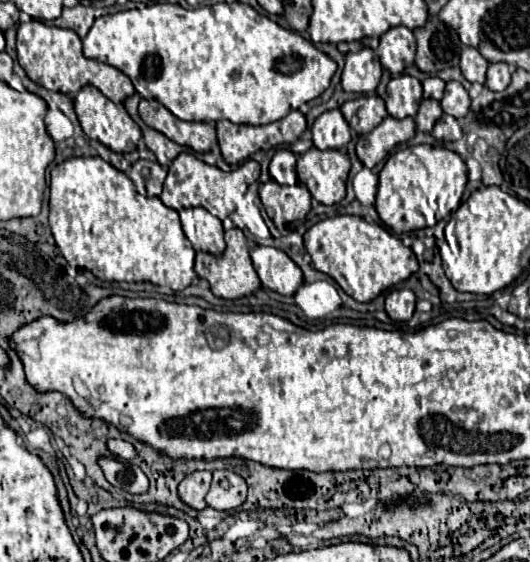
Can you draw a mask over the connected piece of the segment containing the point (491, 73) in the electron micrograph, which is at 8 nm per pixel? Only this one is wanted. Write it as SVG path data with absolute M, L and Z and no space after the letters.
M500 62L500 64L490 64L488 68L488 76L486 76L486 86L494 92L504 90L510 84L510 70L508 64Z

